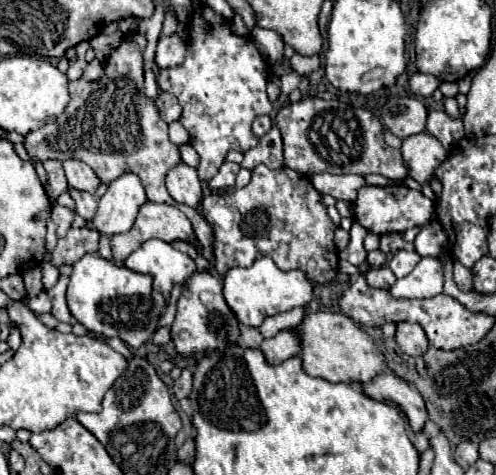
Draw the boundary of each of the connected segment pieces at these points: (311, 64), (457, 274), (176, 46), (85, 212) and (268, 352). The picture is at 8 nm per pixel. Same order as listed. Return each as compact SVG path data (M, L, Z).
M295 53L290 59L290 66L298 75L310 75L312 71L316 71L320 67L319 55L314 57L304 57Z
M454 261L454 283L458 285L460 291L472 291L472 271L466 269L462 263Z
M174 33L168 37L160 37L154 61L158 67L174 67L184 61L184 55L186 55L186 43L180 39L178 33Z
M70 189L70 197L74 199L76 203L76 213L90 221L98 209L98 197L94 197L92 193L84 193L84 191L76 191L76 189Z
M284 329L276 337L264 339L260 349L262 349L266 361L276 365L276 363L282 363L288 357L300 355L302 343L300 343L300 335L298 335L296 329Z

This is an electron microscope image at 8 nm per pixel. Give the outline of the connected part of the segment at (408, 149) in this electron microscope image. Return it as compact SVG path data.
M416 133L404 139L400 153L402 153L402 161L406 163L408 175L420 185L428 183L434 177L436 167L448 157L440 141L428 133Z

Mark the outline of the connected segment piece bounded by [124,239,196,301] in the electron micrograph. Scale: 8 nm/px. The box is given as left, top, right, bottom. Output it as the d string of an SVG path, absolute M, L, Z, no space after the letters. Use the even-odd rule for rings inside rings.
M150 239L124 259L124 267L136 273L152 275L156 291L160 291L164 299L170 301L172 289L194 273L196 263L186 253L174 249L170 243Z

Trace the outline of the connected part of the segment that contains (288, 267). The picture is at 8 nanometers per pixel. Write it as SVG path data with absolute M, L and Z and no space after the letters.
M258 165L254 171L252 171L252 179L250 179L250 183L246 185L246 187L242 187L242 189L234 189L232 193L226 193L226 195L208 195L204 201L202 201L202 213L204 213L204 219L212 225L212 229L214 229L214 243L212 243L212 247L214 247L214 269L216 269L216 273L218 275L224 275L228 269L232 269L232 267L248 267L248 265L252 265L258 257L270 257L270 259L274 259L274 263L276 263L276 267L280 267L280 271L294 271L294 269L300 269L300 271L304 271L306 275L308 275L308 279L312 281L312 283L328 283L328 281L332 281L334 277L336 277L336 273L338 273L338 253L336 253L336 245L334 245L334 223L330 221L330 217L328 217L328 213L326 213L326 207L320 203L320 193L312 187L312 183L310 183L310 179L306 177L306 175L300 175L298 171L292 171L292 169L288 169L288 167L282 167L282 169L276 169L276 171L272 171L272 169L268 169L266 165Z

